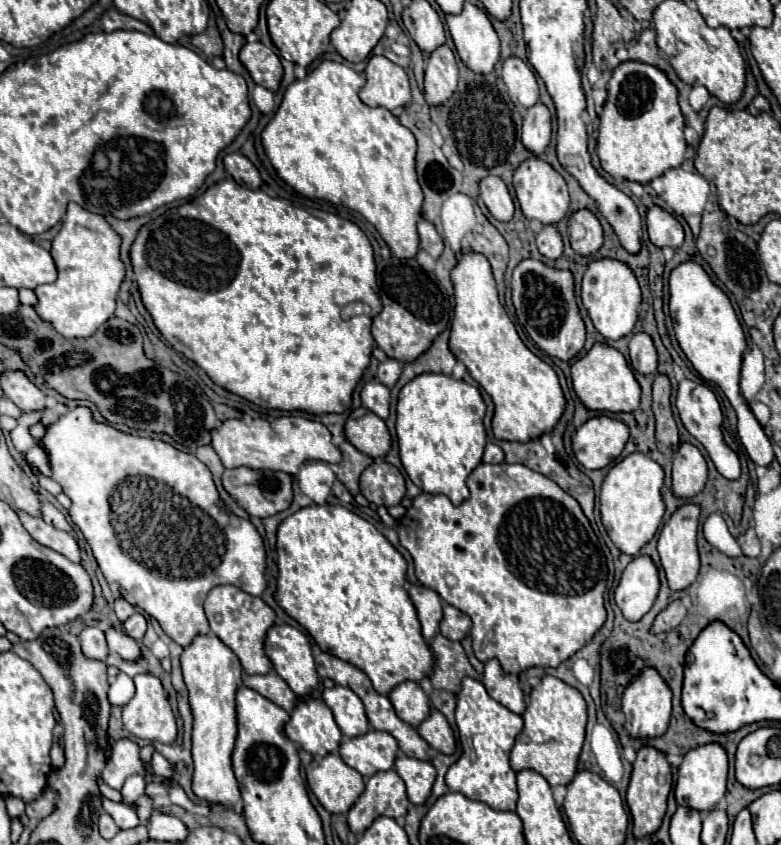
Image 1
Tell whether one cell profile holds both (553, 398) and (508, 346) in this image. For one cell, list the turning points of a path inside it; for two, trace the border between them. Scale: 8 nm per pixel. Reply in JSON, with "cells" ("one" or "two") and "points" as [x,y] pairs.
{"cells":"one","points":[[527,376]]}

